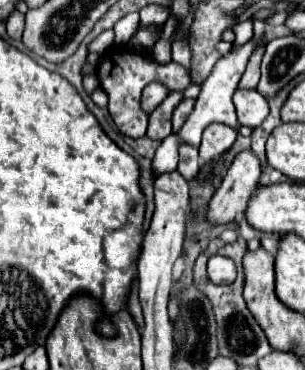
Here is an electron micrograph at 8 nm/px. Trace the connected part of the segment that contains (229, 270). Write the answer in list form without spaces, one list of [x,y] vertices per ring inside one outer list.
[[[212,256],[208,260],[208,278],[214,284],[230,284],[236,278],[236,266],[226,256]]]

